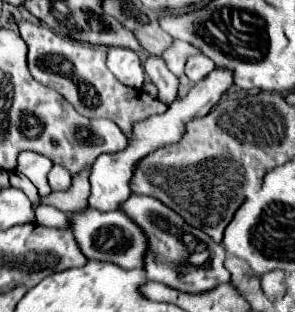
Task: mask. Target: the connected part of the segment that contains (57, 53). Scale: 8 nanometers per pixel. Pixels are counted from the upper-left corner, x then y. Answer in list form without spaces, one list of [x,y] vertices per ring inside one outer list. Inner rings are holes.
[[[21,21],[19,23],[21,39],[27,43],[27,63],[29,71],[35,81],[39,81],[45,87],[55,89],[61,93],[79,115],[89,119],[109,119],[119,125],[123,135],[127,139],[133,137],[133,125],[139,121],[145,121],[151,115],[159,115],[167,111],[167,105],[159,99],[153,99],[141,89],[131,89],[117,81],[117,77],[107,69],[107,53],[103,47],[85,45],[81,41],[73,41],[69,37],[61,37],[53,33],[45,25]],[[69,75],[69,77],[65,77]]]

